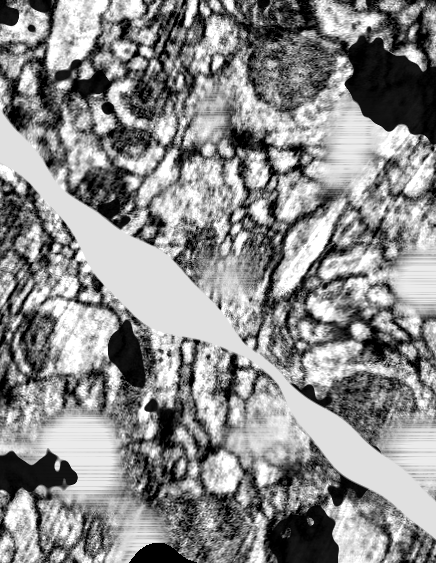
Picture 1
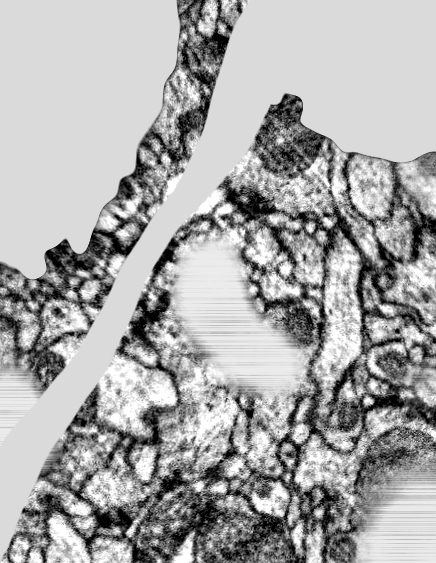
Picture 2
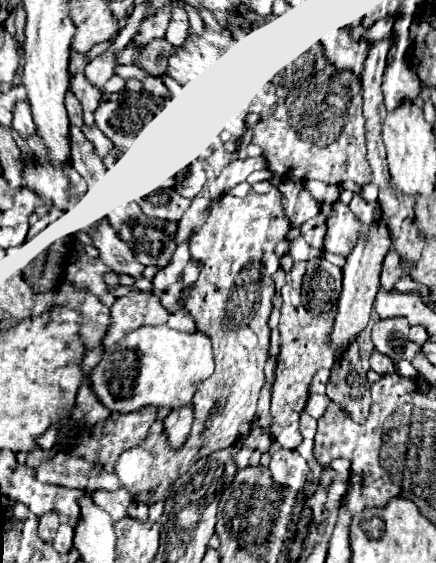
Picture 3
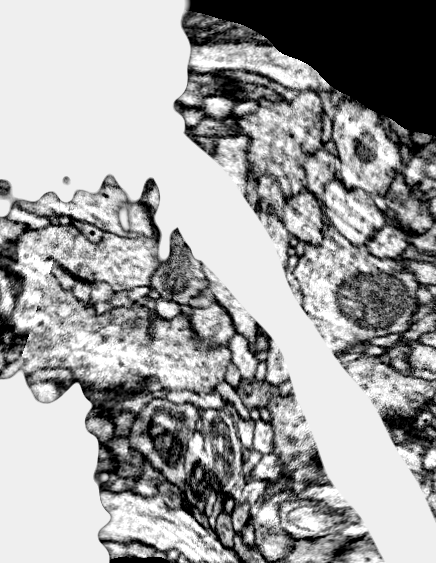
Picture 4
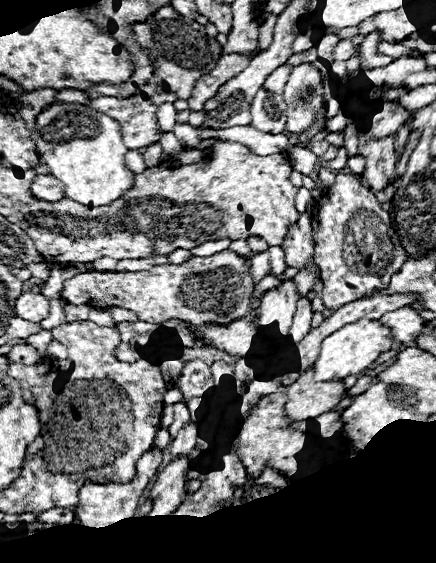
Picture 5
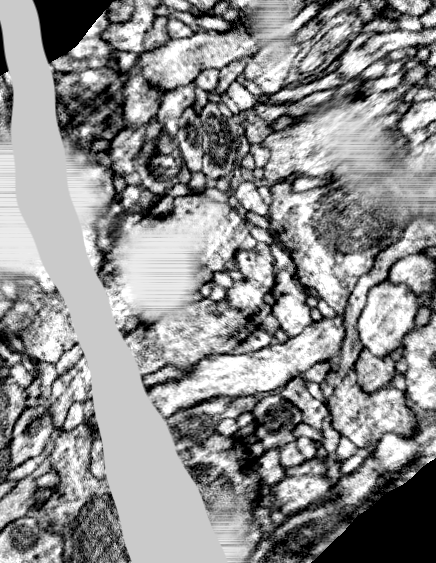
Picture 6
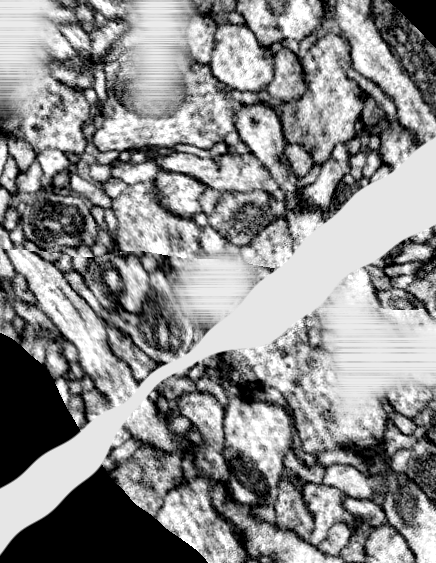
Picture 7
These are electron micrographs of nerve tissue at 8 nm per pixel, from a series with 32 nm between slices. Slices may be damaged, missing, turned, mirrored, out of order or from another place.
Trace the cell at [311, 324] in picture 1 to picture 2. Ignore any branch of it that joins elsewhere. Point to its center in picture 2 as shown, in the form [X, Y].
[376, 387]

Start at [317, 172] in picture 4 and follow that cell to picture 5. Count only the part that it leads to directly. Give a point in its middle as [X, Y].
[307, 402]

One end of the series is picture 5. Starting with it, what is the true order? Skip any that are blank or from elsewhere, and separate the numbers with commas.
5, 1, 3, 2, 6, 7, 4

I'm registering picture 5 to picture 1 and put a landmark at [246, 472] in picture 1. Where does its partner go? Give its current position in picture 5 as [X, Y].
[36, 325]

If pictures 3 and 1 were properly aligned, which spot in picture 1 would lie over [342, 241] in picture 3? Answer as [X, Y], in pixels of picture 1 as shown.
[289, 207]

